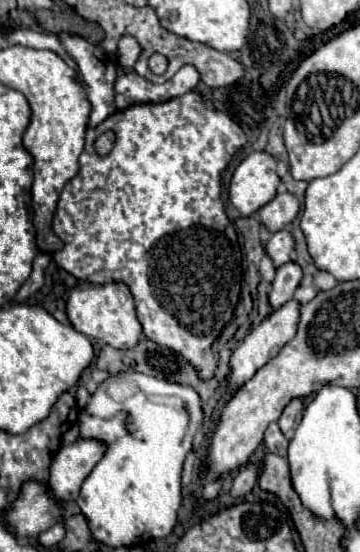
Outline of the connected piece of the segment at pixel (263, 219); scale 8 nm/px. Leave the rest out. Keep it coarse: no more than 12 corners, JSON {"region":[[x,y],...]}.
{"region":[[292,193],[276,195],[258,211],[270,233],[292,223],[300,207]]}

